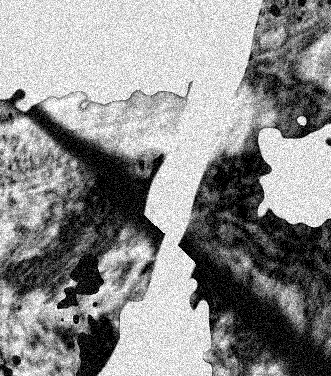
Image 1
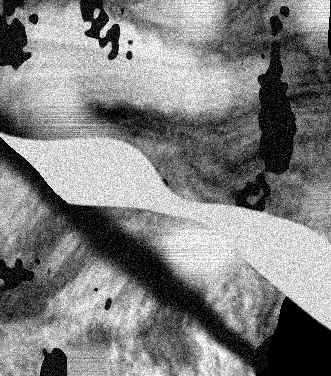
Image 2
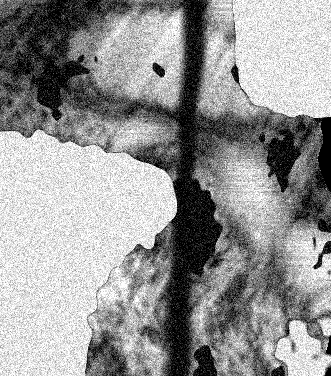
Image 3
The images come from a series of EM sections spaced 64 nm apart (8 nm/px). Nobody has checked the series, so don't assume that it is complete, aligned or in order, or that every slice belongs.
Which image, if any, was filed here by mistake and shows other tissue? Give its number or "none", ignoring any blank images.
none

